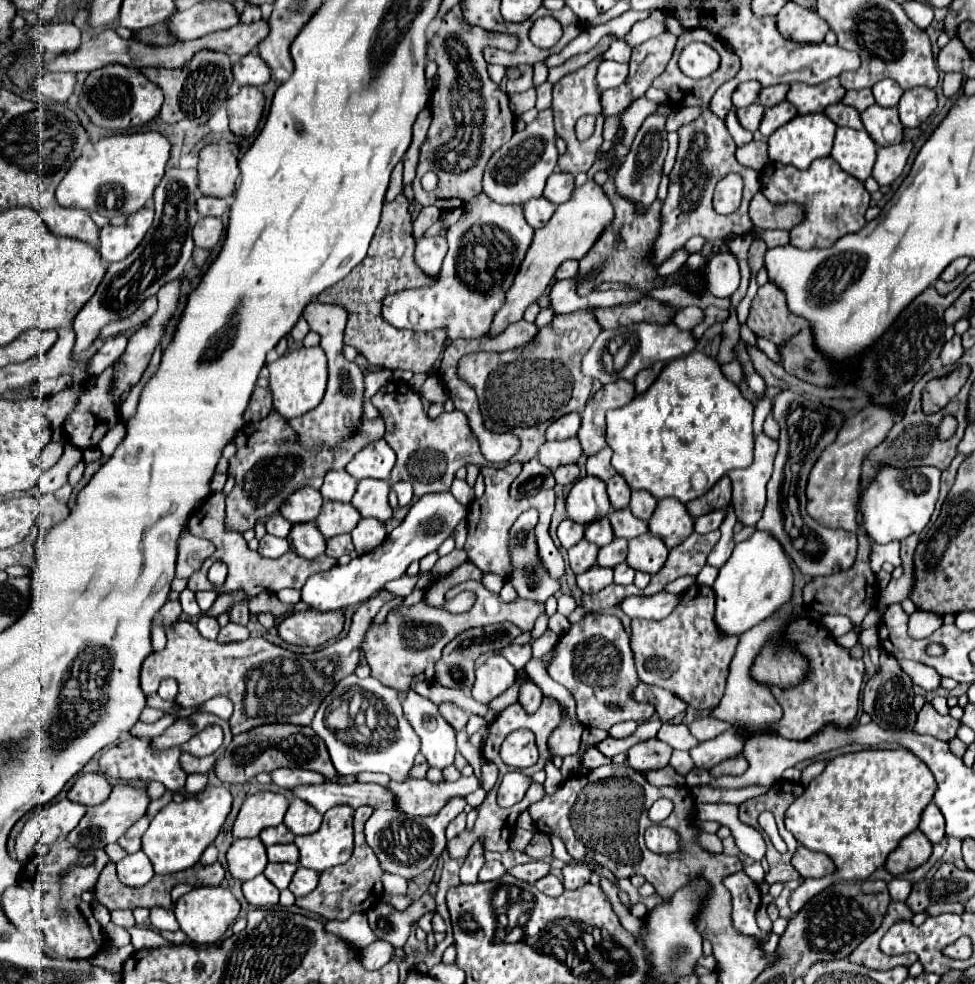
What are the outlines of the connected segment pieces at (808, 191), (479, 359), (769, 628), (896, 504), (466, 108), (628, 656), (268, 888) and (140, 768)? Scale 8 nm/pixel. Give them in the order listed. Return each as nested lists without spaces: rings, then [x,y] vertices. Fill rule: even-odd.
[[[832,157],[818,159],[804,171],[792,165],[768,163],[762,169],[762,191],[772,203],[804,203],[806,219],[790,231],[790,245],[798,249],[832,247],[840,237],[858,233],[866,225],[864,213],[870,205],[870,193],[864,189],[862,181],[856,181],[856,177],[844,173]]]
[[[580,309],[560,317],[556,315],[552,323],[540,329],[536,339],[524,347],[504,353],[474,353],[460,361],[458,375],[476,389],[490,431],[516,433],[520,439],[520,449],[512,457],[512,462],[523,465],[536,457],[538,447],[546,441],[544,433],[548,425],[586,405],[592,379],[582,375],[580,359],[598,333],[600,327],[596,327],[596,323],[592,323],[592,319]]]
[[[776,613],[774,617],[764,619],[762,623],[758,623],[756,627],[752,627],[746,633],[740,635],[740,643],[738,643],[738,649],[736,649],[736,655],[734,655],[734,659],[730,663],[730,675],[728,675],[728,685],[726,685],[724,699],[720,701],[720,707],[716,707],[716,711],[712,711],[710,715],[718,717],[722,721],[728,721],[732,725],[738,725],[738,727],[748,727],[748,731],[752,731],[752,735],[768,733],[770,723],[780,719],[780,715],[782,715],[780,705],[776,703],[776,699],[772,699],[772,693],[768,691],[768,687],[764,683],[756,681],[750,675],[750,669],[752,669],[756,657],[760,655],[760,651],[764,649],[764,645],[770,641],[770,637],[776,631],[780,631],[780,627],[784,627],[786,619],[788,619],[788,613],[782,613],[782,615]]]
[[[880,465],[874,481],[860,493],[856,509],[862,513],[862,525],[876,543],[902,541],[912,533],[920,533],[932,517],[934,503],[940,493],[938,467],[890,467]]]
[[[454,7],[452,11],[448,11],[444,15],[440,29],[430,39],[428,45],[436,51],[434,61],[438,63],[438,87],[430,95],[428,109],[432,113],[432,123],[430,123],[426,141],[420,147],[416,179],[414,179],[412,187],[420,185],[418,179],[422,179],[424,173],[434,171],[440,179],[438,191],[442,191],[442,197],[444,199],[456,197],[456,203],[420,203],[420,205],[434,205],[434,207],[440,207],[442,211],[450,211],[450,209],[456,209],[456,207],[464,207],[472,197],[482,193],[482,175],[484,175],[484,169],[486,169],[490,157],[494,155],[494,151],[498,151],[514,135],[514,115],[508,107],[508,95],[488,77],[484,57],[480,55],[480,51],[486,45],[496,45],[498,47],[498,39],[488,39],[486,29],[472,27],[472,25],[464,23],[460,7]]]
[[[596,613],[596,615],[586,615],[580,623],[574,623],[570,631],[562,635],[562,641],[556,649],[556,659],[552,661],[552,667],[548,667],[548,673],[556,683],[564,687],[574,687],[572,695],[578,707],[576,713],[584,727],[610,729],[612,725],[622,721],[650,719],[654,713],[652,705],[638,703],[632,699],[632,691],[636,689],[640,679],[636,675],[632,649],[628,645],[628,635],[620,619],[614,615]],[[594,687],[602,687],[602,697],[598,695],[598,691],[594,691]],[[602,699],[620,701],[620,707],[624,707],[624,711],[608,711]]]
[[[264,875],[246,881],[242,885],[242,891],[246,901],[254,907],[272,907],[278,903],[278,895],[280,895],[280,891]]]
[[[126,739],[120,741],[118,745],[110,747],[108,751],[102,753],[100,757],[100,771],[108,777],[114,779],[122,779],[122,781],[132,781],[132,779],[142,779],[142,781],[160,781],[168,791],[176,793],[184,787],[186,783],[186,771],[180,767],[180,751],[178,749],[166,749],[166,751],[158,751],[154,753],[154,749],[150,747],[148,741],[144,739]]]

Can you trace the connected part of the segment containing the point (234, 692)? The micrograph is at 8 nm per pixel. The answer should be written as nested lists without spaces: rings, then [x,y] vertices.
[[[380,591],[378,595],[362,603],[352,617],[350,633],[344,639],[338,639],[332,645],[308,655],[296,655],[262,637],[250,637],[240,643],[222,645],[198,635],[196,627],[190,621],[178,621],[176,627],[166,629],[166,647],[158,653],[148,655],[142,663],[142,691],[144,695],[152,695],[158,691],[162,679],[172,677],[180,685],[176,697],[176,703],[180,707],[194,707],[216,695],[226,695],[234,703],[234,713],[230,717],[234,735],[250,731],[252,727],[264,723],[310,725],[322,699],[334,689],[340,679],[354,673],[360,659],[360,643],[364,639],[364,633],[380,607],[392,597],[394,595],[388,591]]]

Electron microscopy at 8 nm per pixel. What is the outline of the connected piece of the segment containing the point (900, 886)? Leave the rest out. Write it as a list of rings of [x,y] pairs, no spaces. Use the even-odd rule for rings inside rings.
[[[894,879],[894,881],[890,881],[888,889],[890,889],[892,901],[906,901],[908,895],[910,895],[910,887],[912,887],[912,883],[906,881],[906,879]]]

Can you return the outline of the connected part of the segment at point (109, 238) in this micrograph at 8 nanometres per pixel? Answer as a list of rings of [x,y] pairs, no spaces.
[[[142,209],[136,215],[128,217],[126,225],[104,227],[100,231],[100,255],[110,263],[126,259],[148,233],[152,219],[154,219],[154,211]]]

